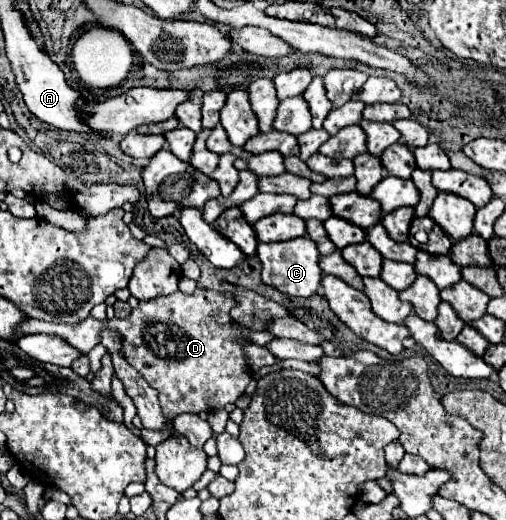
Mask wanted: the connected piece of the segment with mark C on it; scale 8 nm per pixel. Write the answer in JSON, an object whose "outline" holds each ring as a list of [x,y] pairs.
{"outline":[[[308,237],[290,239],[284,243],[258,243],[258,259],[262,263],[262,281],[292,297],[310,297],[316,293],[322,281],[322,269],[318,269],[318,249]]]}

